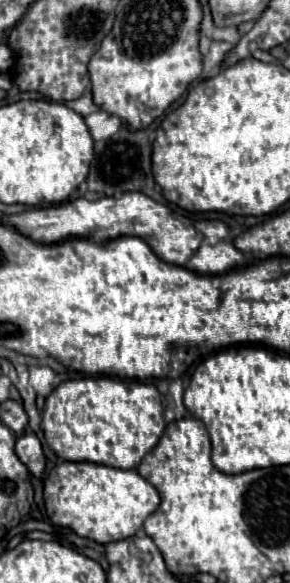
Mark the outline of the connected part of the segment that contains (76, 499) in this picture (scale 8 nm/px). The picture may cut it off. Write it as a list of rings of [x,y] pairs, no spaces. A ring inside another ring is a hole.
[[[61,463],[45,479],[45,507],[51,521],[61,527],[69,527],[79,537],[93,539],[101,545],[133,537],[143,527],[143,521],[157,511],[159,501],[161,499],[157,489],[147,479],[143,479],[135,469],[123,471],[97,463]]]

